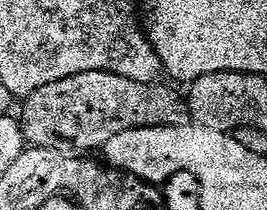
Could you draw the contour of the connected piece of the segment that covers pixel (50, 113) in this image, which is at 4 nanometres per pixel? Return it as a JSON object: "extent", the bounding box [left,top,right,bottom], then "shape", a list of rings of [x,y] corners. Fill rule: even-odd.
{"extent":[20,71,184,154],"shape":[[[88,71],[48,83],[31,97],[25,98],[20,116],[23,138],[31,146],[65,146],[79,154],[101,150],[116,135],[133,129],[151,129],[157,125],[176,125],[183,120],[184,109],[178,106],[178,97],[161,89],[161,84],[145,85],[124,79],[115,73]]]}

